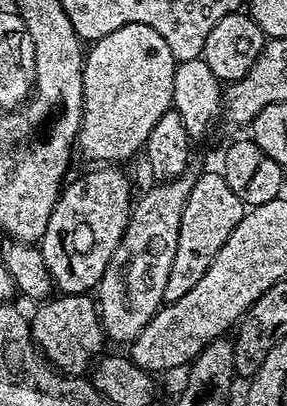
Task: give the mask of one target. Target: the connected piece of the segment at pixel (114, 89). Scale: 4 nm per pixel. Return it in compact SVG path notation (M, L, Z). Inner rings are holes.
M130 24L105 34L105 38L90 45L83 61L83 124L79 128L78 151L83 151L91 162L106 162L115 166L119 160L131 160L144 151L149 130L157 126L161 114L172 111L173 74L177 61L165 43L165 38L153 26Z

